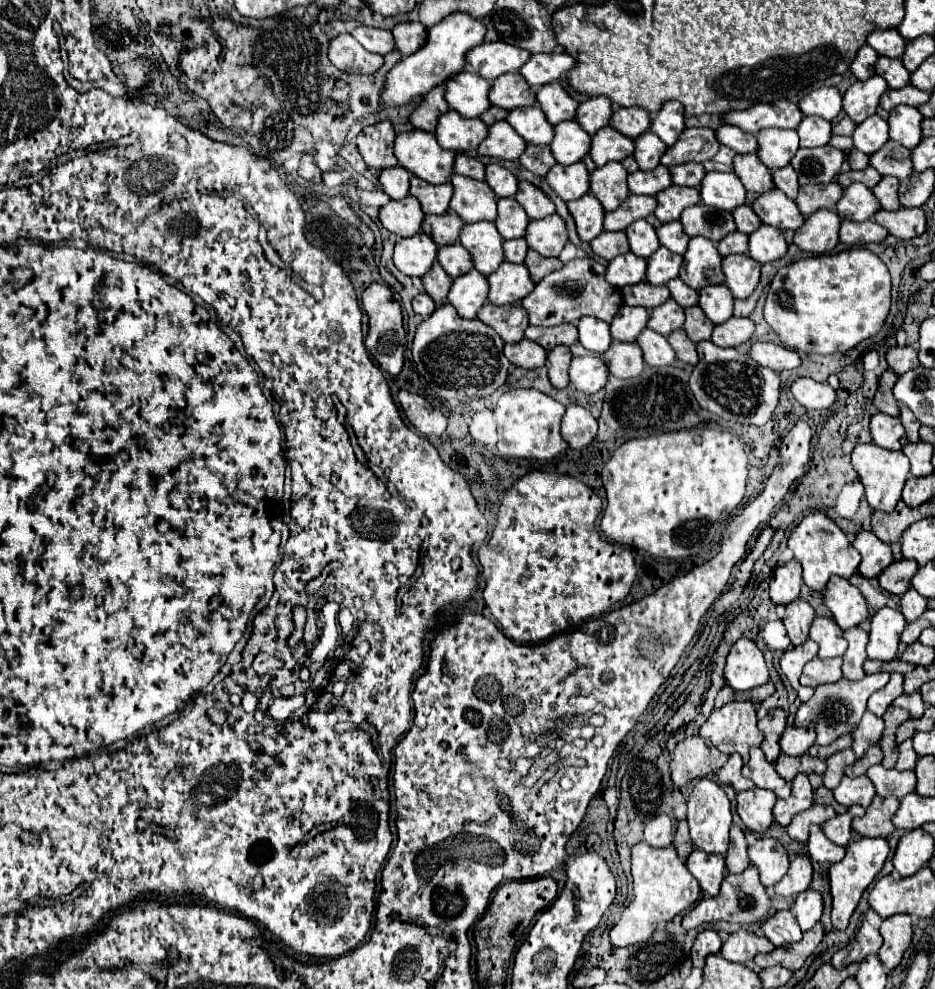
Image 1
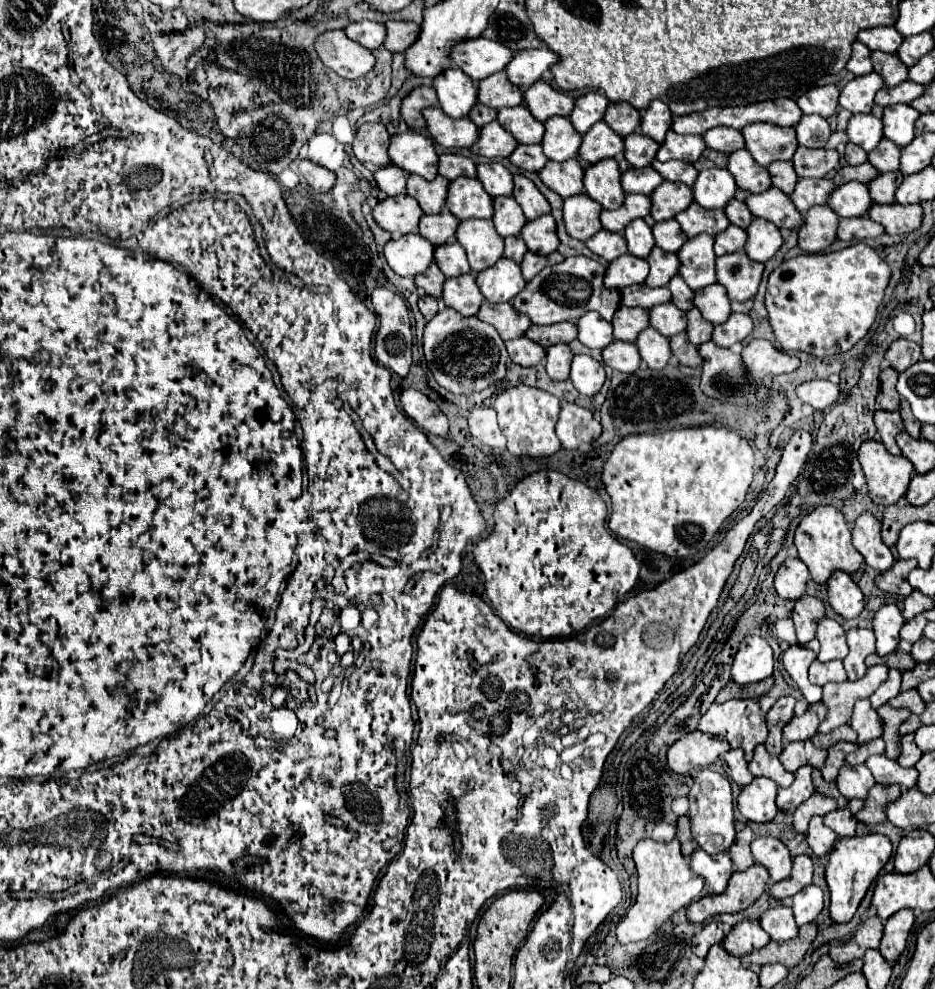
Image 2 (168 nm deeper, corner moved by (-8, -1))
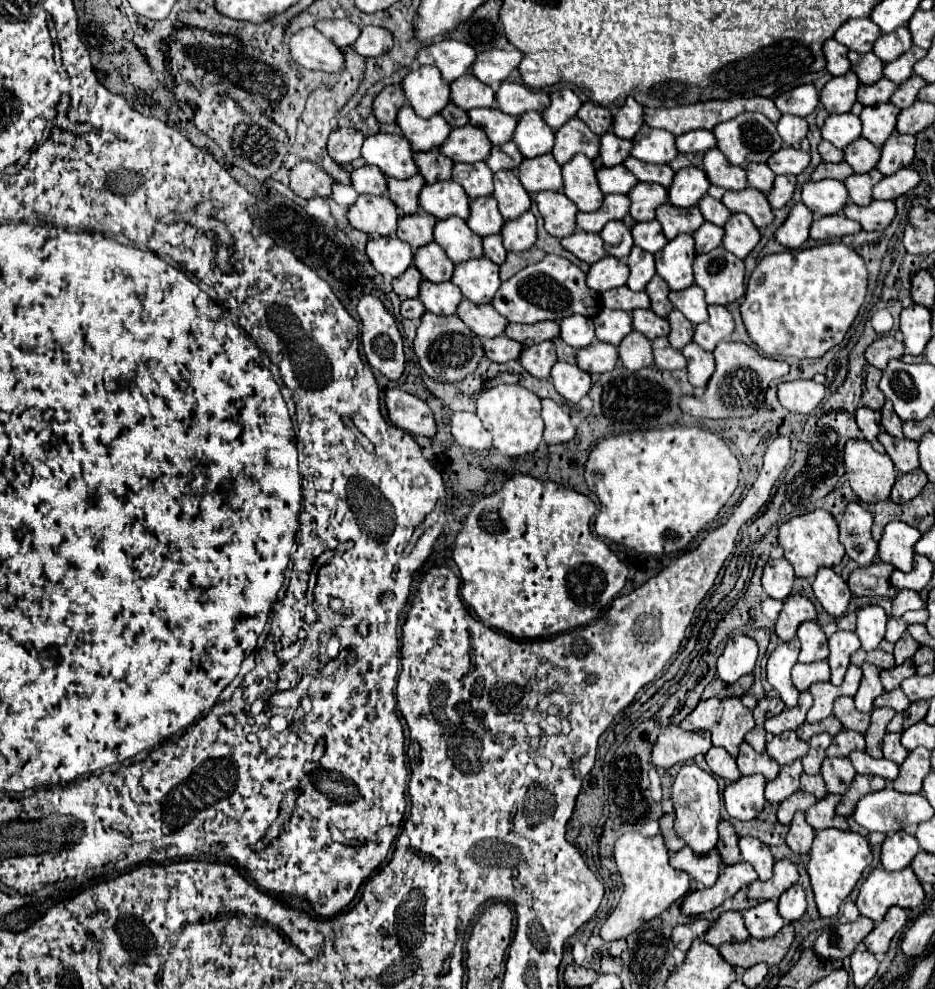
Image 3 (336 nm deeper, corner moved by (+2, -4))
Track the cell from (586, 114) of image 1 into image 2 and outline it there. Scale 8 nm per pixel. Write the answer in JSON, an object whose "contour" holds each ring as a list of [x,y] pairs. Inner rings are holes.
{"contour":[[[590,91],[574,101],[574,109],[568,119],[572,121],[572,127],[578,133],[586,133],[586,129],[590,129],[596,121],[602,121],[606,107],[608,99],[602,93]]]}

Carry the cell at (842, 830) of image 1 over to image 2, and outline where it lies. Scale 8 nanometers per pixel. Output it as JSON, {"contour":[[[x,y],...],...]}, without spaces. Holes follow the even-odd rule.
{"contour":[[[850,799],[846,809],[836,809],[832,813],[828,813],[824,817],[824,825],[830,827],[834,833],[838,833],[840,837],[852,837],[856,833],[856,813],[862,809],[864,801],[862,799]]]}

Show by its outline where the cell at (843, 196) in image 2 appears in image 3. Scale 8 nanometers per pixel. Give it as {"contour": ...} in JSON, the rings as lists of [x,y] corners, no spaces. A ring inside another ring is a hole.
{"contour":[[[840,180],[806,182],[802,186],[802,202],[818,218],[842,212],[842,208],[848,204],[848,200],[850,200],[850,196],[846,192],[846,186]]]}

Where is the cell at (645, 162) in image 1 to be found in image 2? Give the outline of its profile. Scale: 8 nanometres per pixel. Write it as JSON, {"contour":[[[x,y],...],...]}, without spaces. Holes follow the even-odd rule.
{"contour":[[[632,133],[624,137],[624,157],[632,167],[648,167],[656,157],[658,143],[642,133]]]}

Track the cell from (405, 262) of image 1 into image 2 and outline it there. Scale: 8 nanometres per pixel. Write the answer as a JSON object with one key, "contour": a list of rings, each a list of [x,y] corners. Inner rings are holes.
{"contour":[[[402,235],[384,245],[384,257],[394,273],[402,277],[414,277],[424,273],[434,261],[434,245],[416,235]]]}

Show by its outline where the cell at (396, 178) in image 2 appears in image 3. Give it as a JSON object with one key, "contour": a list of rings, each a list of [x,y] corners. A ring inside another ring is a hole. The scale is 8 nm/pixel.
{"contour":[[[362,166],[352,170],[352,188],[358,194],[370,194],[370,196],[382,196],[386,194],[388,178],[382,176],[380,168],[374,166]]]}

